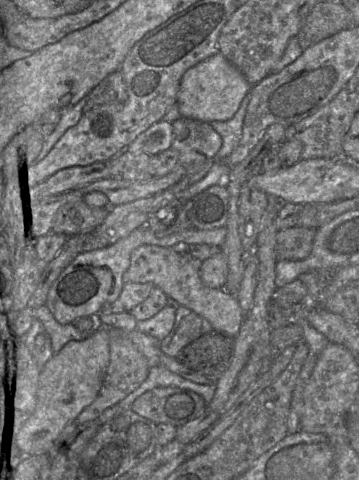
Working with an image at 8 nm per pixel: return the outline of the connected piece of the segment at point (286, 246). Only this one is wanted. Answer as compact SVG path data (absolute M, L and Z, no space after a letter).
M293 227L280 230L277 235L277 260L306 259L313 246L316 228Z

